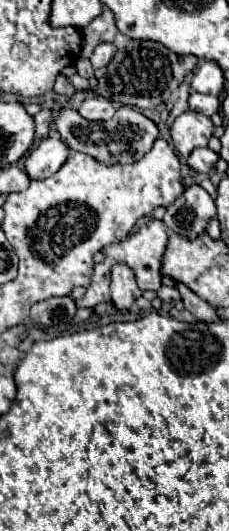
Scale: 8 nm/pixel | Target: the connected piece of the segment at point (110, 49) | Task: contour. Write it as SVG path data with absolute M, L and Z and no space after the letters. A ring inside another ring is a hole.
M98 44L90 56L90 62L92 62L92 68L102 68L102 66L108 66L108 62L112 60L116 52L116 46L114 44Z

